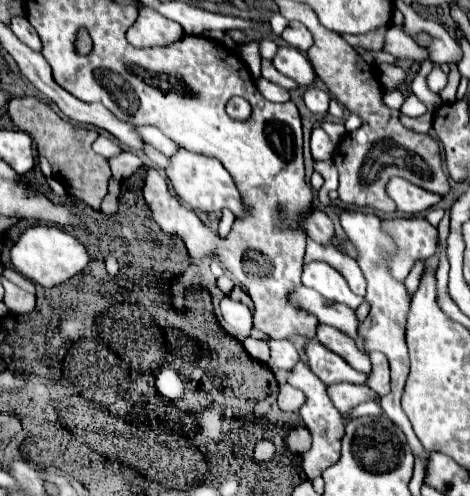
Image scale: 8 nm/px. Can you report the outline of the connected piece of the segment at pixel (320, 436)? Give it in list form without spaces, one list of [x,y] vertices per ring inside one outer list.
[[[298,361],[290,374],[288,374],[288,380],[286,382],[292,384],[294,388],[304,390],[304,394],[306,394],[306,404],[300,408],[300,416],[302,416],[304,424],[310,428],[314,442],[312,442],[308,452],[302,453],[300,458],[304,473],[309,480],[314,480],[326,468],[330,468],[332,464],[336,464],[336,460],[340,458],[340,436],[344,434],[344,418],[340,416],[340,412],[336,410],[334,404],[332,404],[332,400],[328,398],[324,384],[320,384],[320,379],[312,373],[310,368],[306,367],[308,365],[302,361]]]

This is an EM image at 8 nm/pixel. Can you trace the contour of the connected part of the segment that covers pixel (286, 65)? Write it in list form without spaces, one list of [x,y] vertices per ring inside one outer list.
[[[280,46],[276,56],[272,58],[272,64],[280,74],[292,78],[300,86],[308,86],[314,82],[312,64],[308,62],[308,58],[300,50],[296,50],[292,46]]]

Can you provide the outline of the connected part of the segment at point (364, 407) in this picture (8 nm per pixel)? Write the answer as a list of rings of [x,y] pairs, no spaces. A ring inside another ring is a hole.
[[[366,402],[366,404],[360,404],[358,408],[354,408],[354,410],[350,412],[350,416],[352,416],[352,418],[364,416],[364,414],[366,414],[366,416],[368,416],[368,414],[370,414],[370,416],[378,416],[380,412],[382,412],[382,410],[380,410],[380,406],[378,406],[376,402]]]

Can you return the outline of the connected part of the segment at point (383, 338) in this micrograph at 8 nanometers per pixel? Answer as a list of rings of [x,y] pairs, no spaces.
[[[342,210],[340,212],[340,224],[344,228],[344,232],[348,234],[350,242],[356,246],[358,250],[358,264],[368,280],[368,292],[366,292],[366,302],[372,306],[368,318],[362,322],[360,332],[364,332],[364,340],[368,340],[368,348],[378,350],[382,354],[386,354],[386,358],[390,360],[390,370],[392,370],[392,392],[384,398],[380,398],[380,406],[386,412],[386,416],[404,430],[404,434],[408,436],[408,444],[412,444],[412,452],[414,456],[428,456],[428,452],[422,448],[420,440],[416,438],[412,424],[408,420],[408,416],[404,414],[402,406],[400,406],[400,398],[402,398],[402,388],[404,388],[404,380],[408,376],[408,348],[404,344],[404,320],[410,308],[410,300],[408,300],[408,292],[406,286],[402,282],[396,282],[390,272],[388,272],[388,258],[394,254],[394,242],[392,238],[382,230],[382,218],[378,218],[376,214],[364,214],[364,212],[354,212],[354,210]]]

